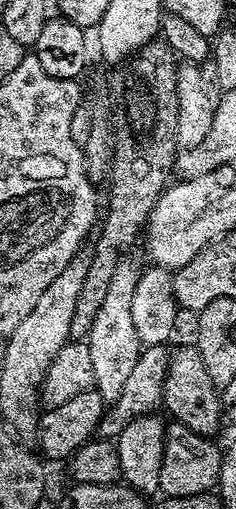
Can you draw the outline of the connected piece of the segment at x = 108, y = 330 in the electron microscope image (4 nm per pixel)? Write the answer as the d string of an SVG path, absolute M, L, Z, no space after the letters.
M122 260L118 264L114 277L110 280L106 300L102 300L102 308L98 308L98 316L94 316L94 324L86 336L94 364L94 389L102 396L105 404L114 403L118 396L122 396L122 388L130 377L130 371L134 364L138 364L142 343L135 331L131 300L140 275L141 271L137 268L135 270L128 260Z

